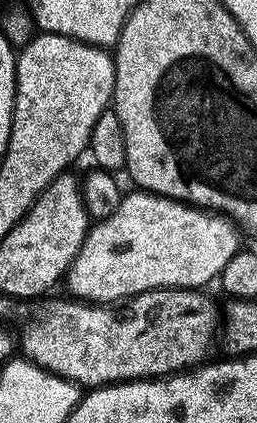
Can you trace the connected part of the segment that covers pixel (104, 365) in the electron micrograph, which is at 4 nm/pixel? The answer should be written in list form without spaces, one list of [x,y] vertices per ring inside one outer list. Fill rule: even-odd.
[[[150,289],[114,307],[104,307],[98,303],[76,303],[71,299],[59,301],[48,313],[41,314],[36,321],[24,327],[23,341],[21,337],[22,356],[39,365],[45,372],[63,377],[79,387],[162,379],[190,371],[212,356],[211,348],[214,345],[216,348],[217,334],[221,329],[220,306],[215,306],[203,293],[206,292],[199,289]]]

